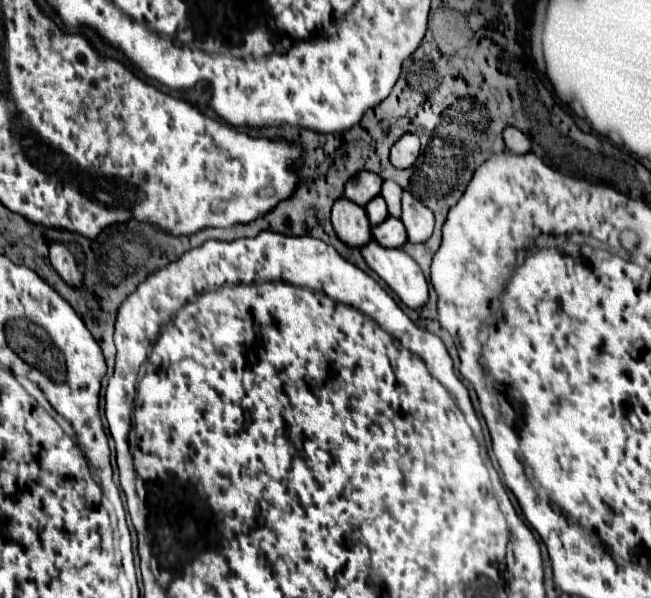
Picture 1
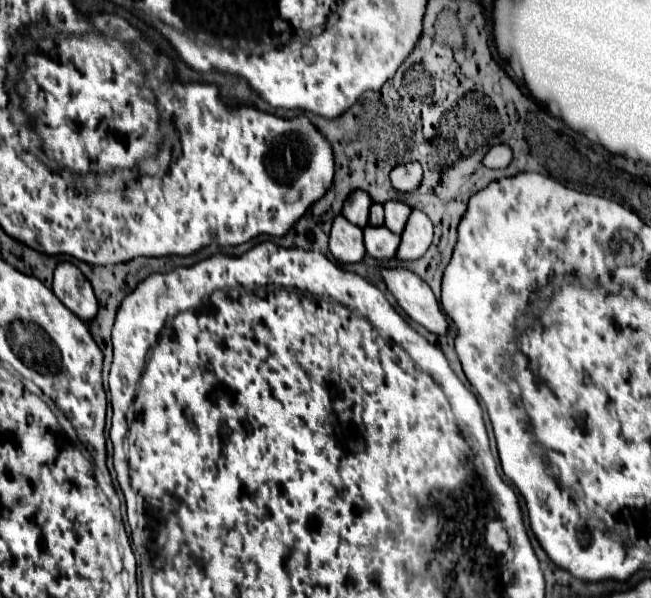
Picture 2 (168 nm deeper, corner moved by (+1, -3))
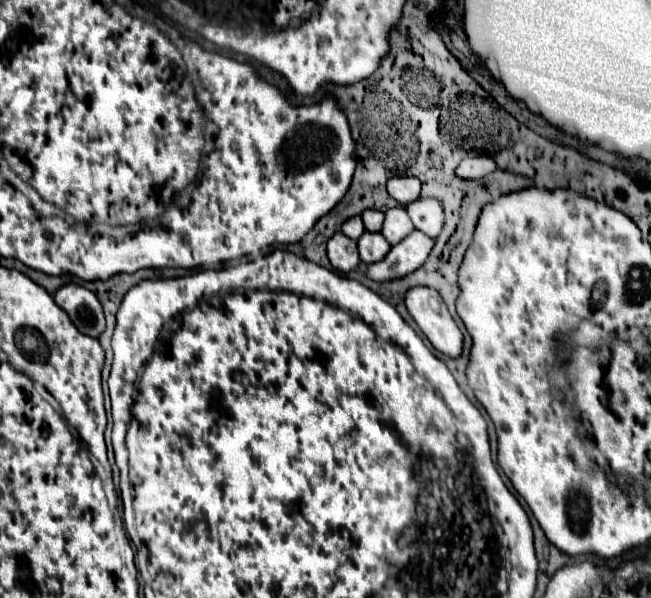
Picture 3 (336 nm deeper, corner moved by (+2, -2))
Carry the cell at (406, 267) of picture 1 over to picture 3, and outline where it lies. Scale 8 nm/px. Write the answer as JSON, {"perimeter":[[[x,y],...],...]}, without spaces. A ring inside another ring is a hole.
{"perimeter":[[[413,286],[405,294],[405,306],[421,328],[421,332],[439,352],[453,358],[461,354],[463,334],[437,290]]]}

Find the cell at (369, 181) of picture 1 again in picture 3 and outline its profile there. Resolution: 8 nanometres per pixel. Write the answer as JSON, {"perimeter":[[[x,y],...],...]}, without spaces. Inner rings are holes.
{"perimeter":[[[351,216],[351,220],[347,220],[347,222],[341,226],[341,232],[343,232],[345,236],[357,240],[357,238],[365,232],[365,228],[363,228],[363,220],[361,220],[359,216]]]}

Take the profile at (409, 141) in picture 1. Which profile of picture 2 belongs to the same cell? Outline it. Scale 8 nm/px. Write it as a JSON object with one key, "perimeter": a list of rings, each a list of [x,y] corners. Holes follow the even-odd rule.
{"perimeter":[[[414,161],[414,163],[400,165],[400,167],[392,169],[390,181],[392,181],[392,185],[394,185],[396,191],[400,191],[400,193],[410,193],[410,191],[414,191],[414,189],[420,187],[422,167],[420,167],[416,161]]]}

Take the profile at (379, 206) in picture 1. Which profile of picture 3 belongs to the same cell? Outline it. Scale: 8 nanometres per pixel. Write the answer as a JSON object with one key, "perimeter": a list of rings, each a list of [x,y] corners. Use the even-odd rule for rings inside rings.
{"perimeter":[[[365,210],[361,214],[361,218],[365,224],[365,230],[369,230],[369,232],[379,232],[383,226],[383,212],[379,212],[379,210]]]}

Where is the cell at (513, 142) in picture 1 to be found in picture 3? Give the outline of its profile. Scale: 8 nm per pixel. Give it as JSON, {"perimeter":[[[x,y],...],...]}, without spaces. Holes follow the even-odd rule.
{"perimeter":[[[479,156],[479,158],[465,158],[459,166],[457,166],[457,176],[459,178],[467,178],[467,180],[475,180],[481,176],[487,176],[489,172],[495,172],[497,164],[493,158],[489,156]]]}

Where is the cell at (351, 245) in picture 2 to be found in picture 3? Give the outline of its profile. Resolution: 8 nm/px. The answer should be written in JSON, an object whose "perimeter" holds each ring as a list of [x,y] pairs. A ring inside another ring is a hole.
{"perimeter":[[[337,232],[329,242],[327,242],[327,256],[331,264],[341,270],[349,272],[357,268],[359,264],[359,252],[357,252],[357,242],[345,238],[343,232]]]}

